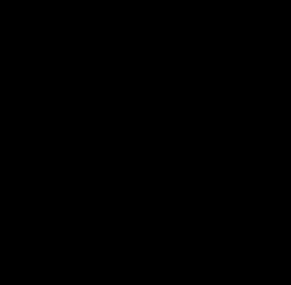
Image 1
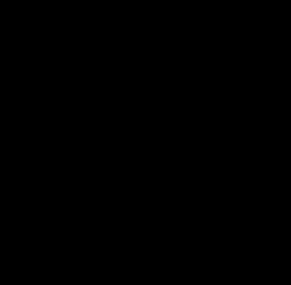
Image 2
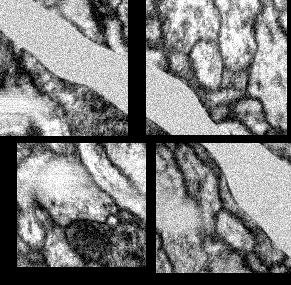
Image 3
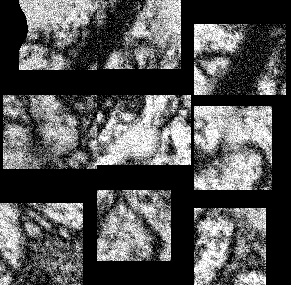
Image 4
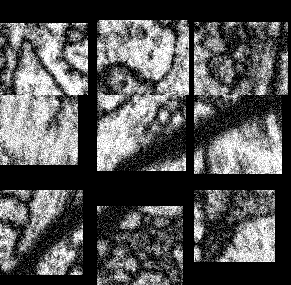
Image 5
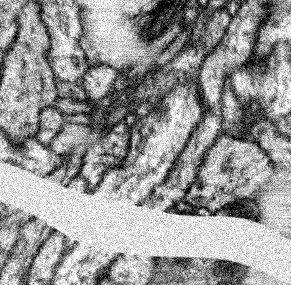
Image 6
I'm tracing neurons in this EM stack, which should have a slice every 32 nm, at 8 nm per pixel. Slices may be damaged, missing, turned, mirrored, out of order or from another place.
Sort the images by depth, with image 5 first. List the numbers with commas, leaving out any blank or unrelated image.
5, 4, 6, 3

